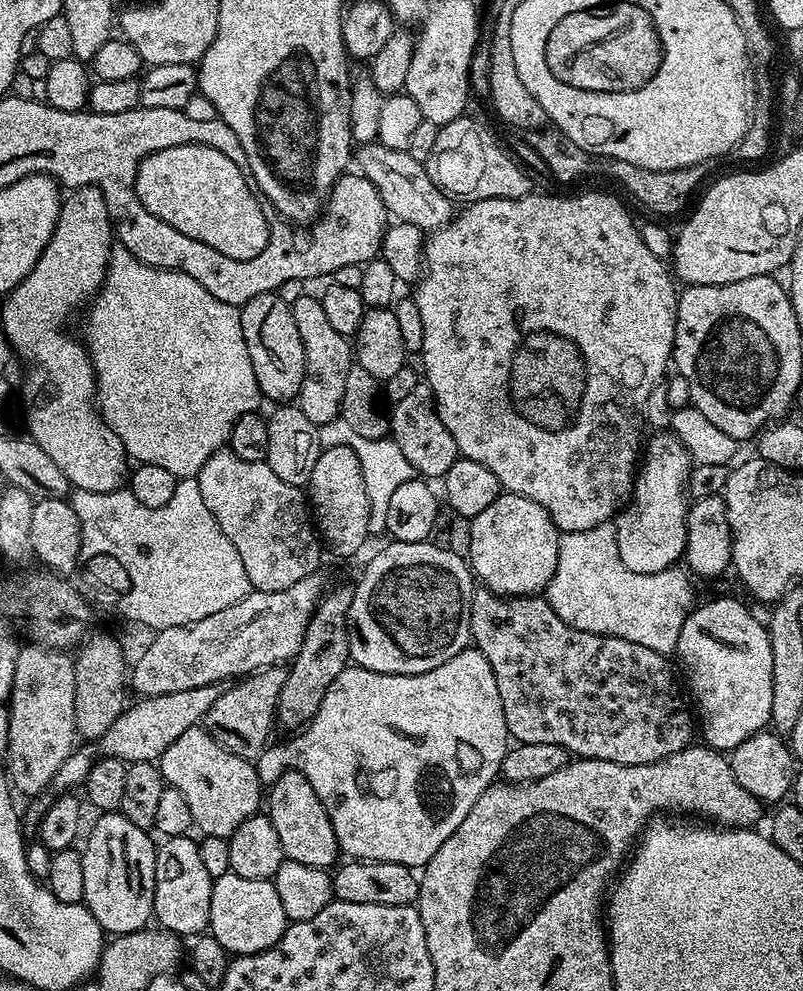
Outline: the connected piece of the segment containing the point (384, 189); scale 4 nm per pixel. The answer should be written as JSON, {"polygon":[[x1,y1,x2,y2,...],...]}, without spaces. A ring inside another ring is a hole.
{"polygon":[[379,142,361,144,354,152,354,168,359,175,374,182,389,217,395,218,399,223,413,224,422,230,435,230,452,220,452,197,438,190,434,182,430,182,427,167,421,161,410,158,408,151,390,150]]}

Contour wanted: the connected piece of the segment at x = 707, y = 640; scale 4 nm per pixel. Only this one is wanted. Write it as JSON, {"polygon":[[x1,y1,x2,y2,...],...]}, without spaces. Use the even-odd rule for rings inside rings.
{"polygon":[[720,596,717,600,708,600,702,604,693,607,686,618,682,634,678,634,675,655,680,656,680,664,684,667,684,676,688,679,687,691,696,695,694,712,698,717,699,731,700,728,704,731,703,743,717,752,728,754,758,731,756,712,761,712,764,718,771,714,770,638,767,627,758,624,747,603,743,604,732,596]]}

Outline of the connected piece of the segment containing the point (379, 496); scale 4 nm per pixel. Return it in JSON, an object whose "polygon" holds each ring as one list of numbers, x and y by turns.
{"polygon":[[342,419,319,425,316,433,320,439,321,449,346,446,350,450,354,450,354,454,358,456,358,463,361,466,362,477,366,486,366,496,369,498,370,533,383,533,386,529,386,510,390,506,390,497,394,495,394,490,398,490,398,486,402,482,411,480,417,475,414,466,410,466,410,462,406,462,402,450,398,450,398,446,391,438,383,440,362,438,357,431,349,427,349,423]]}

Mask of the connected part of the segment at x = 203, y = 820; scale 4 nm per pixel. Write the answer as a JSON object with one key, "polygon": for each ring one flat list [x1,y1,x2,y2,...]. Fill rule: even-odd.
{"polygon":[[203,726,186,730,186,734,170,742,159,758,158,767,165,785,186,797,195,831,204,836,232,836,246,818,261,811,262,785,255,763,230,754]]}

